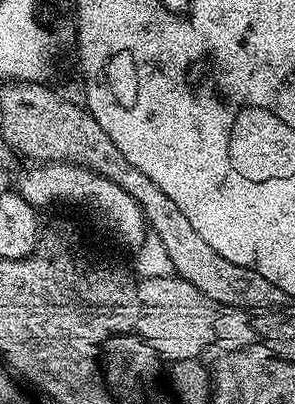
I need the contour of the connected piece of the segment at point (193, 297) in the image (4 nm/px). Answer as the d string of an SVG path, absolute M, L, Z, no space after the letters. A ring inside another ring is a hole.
M143 277L138 281L136 333L157 351L163 362L173 363L180 359L201 358L206 344L211 344L214 335L212 303L183 277Z

